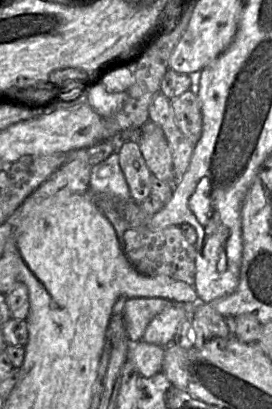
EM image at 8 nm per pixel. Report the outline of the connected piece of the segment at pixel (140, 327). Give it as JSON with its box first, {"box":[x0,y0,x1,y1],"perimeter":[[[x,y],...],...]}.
{"box":[123,298,175,343],"perimeter":[[[128,298],[123,310],[123,321],[130,343],[141,340],[150,321],[175,304],[164,298]]]}

